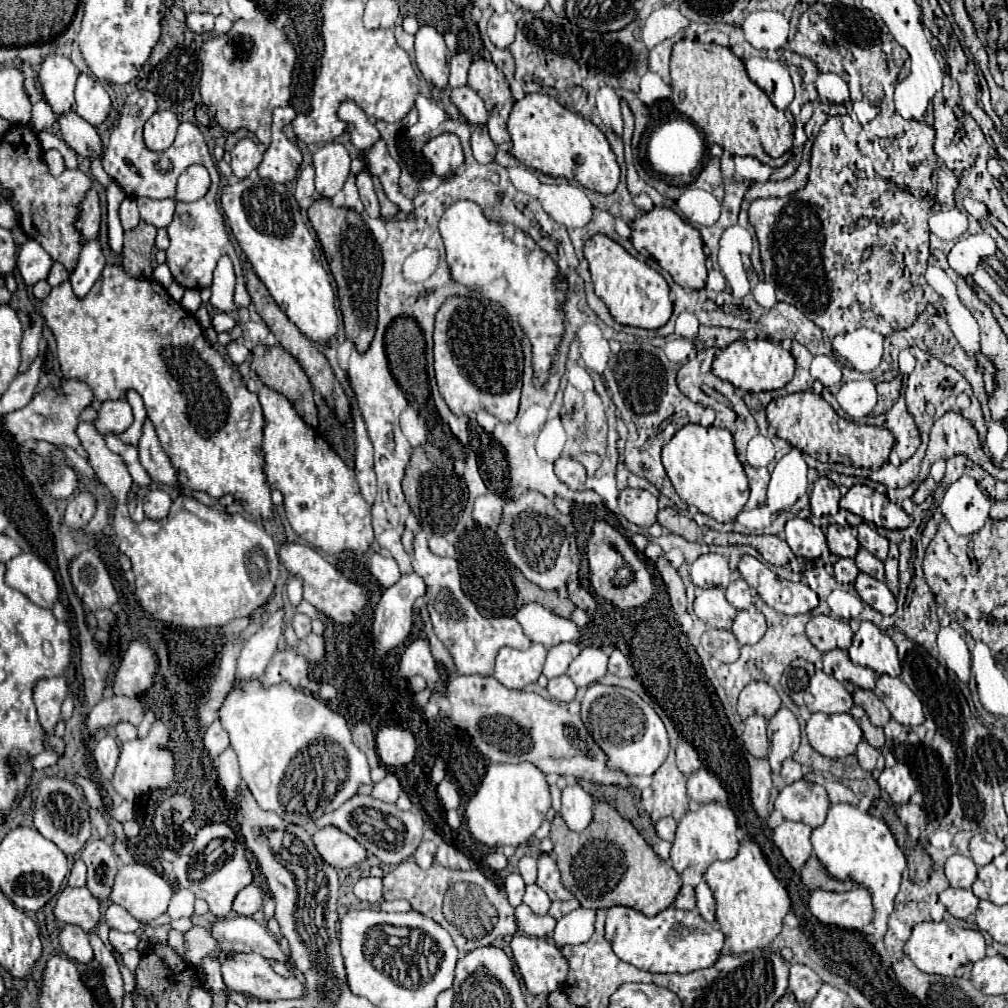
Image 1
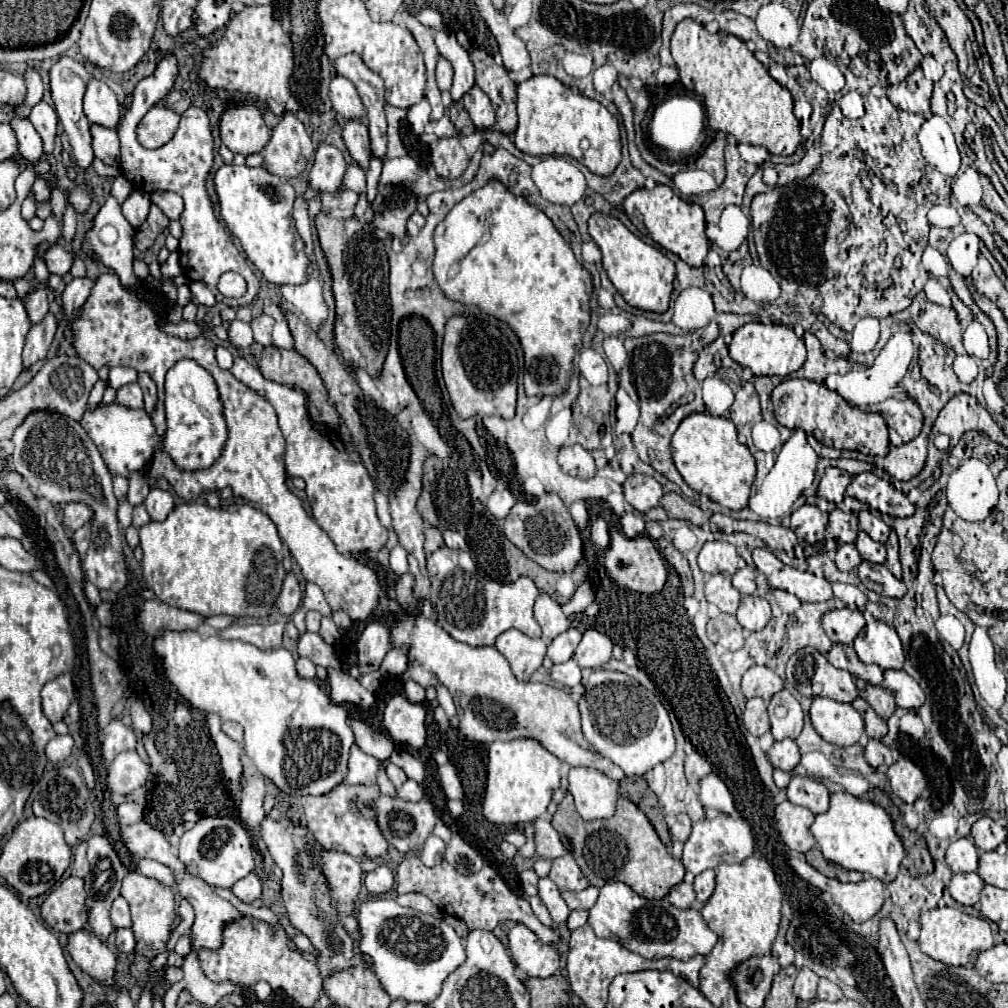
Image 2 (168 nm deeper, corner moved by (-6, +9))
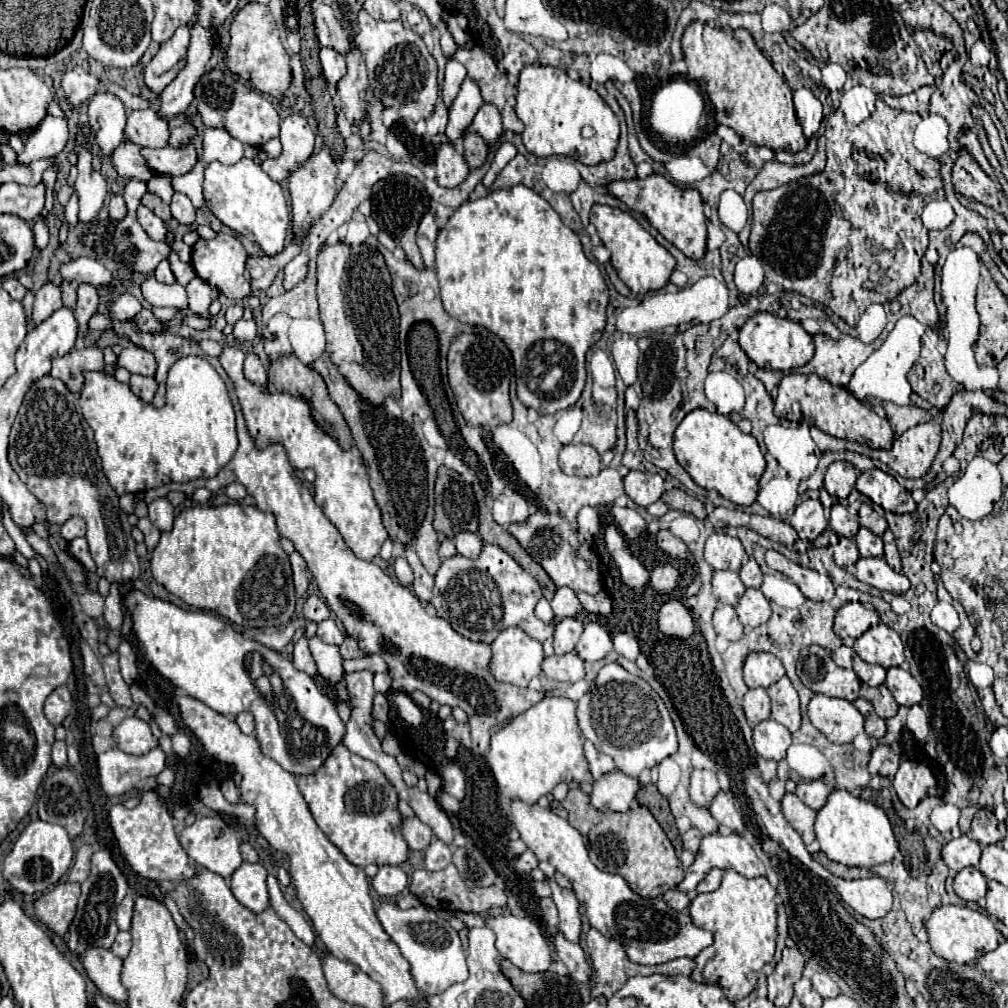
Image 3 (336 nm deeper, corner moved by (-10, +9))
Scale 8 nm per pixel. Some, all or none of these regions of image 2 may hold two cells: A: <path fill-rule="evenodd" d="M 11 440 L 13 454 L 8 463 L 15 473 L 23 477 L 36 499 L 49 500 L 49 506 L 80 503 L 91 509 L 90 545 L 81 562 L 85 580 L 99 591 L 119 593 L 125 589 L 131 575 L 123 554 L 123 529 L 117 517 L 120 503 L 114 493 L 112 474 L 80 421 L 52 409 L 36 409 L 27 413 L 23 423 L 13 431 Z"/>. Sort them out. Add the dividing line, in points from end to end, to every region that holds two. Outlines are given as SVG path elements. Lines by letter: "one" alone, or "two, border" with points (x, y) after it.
A: one

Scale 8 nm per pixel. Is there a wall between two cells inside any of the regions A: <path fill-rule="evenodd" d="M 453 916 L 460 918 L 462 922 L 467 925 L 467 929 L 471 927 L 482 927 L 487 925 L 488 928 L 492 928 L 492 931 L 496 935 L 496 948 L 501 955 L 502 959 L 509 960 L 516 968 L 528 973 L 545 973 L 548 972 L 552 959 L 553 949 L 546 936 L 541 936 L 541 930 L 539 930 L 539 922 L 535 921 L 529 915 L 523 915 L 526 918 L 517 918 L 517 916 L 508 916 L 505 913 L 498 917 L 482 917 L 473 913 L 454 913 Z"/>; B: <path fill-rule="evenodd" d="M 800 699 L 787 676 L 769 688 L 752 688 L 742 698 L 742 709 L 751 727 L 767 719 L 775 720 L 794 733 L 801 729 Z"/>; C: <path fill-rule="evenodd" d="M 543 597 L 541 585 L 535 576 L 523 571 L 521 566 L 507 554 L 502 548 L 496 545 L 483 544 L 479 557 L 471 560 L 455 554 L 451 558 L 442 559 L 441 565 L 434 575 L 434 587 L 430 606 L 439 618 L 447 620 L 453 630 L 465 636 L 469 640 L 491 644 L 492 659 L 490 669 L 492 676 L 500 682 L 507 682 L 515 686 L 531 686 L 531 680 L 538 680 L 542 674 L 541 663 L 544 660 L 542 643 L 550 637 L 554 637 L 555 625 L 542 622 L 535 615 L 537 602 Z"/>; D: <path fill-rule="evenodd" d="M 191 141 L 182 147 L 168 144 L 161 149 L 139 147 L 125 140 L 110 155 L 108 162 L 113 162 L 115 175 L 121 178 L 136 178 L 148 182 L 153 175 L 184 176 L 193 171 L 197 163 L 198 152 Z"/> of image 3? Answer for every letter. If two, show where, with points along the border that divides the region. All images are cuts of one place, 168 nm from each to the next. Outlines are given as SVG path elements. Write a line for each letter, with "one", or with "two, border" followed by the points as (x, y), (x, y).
A: one
B: two, border (767, 689), (769, 704), (770, 718)
C: two, border (541, 643), (528, 635), (520, 627), (511, 625), (506, 627), (491, 644)
D: two, border (140, 147), (139, 153), (142, 159), (154, 174)

